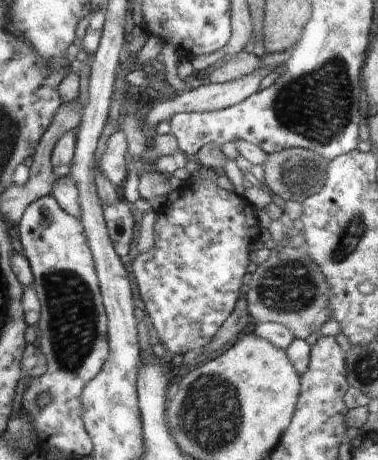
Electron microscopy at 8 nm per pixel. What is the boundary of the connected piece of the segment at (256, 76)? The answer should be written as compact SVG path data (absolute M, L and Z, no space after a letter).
M290 50L284 51L281 53L274 53L273 55L265 55L262 58L261 67L250 76L247 76L243 79L228 81L225 83L211 83L205 84L197 89L192 89L189 92L178 92L177 96L174 97L164 97L161 102L156 102L152 104L152 110L149 112L147 119L141 122L142 126L140 127L143 130L143 126L157 126L161 121L169 121L172 115L176 113L201 113L204 111L219 111L243 100L246 100L250 95L253 95L261 81L269 75L275 67L278 65L284 64L290 58Z

